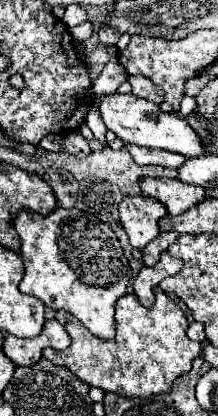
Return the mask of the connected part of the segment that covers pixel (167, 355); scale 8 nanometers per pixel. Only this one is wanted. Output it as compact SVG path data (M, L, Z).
M160 288L156 290L156 302L152 308L144 308L134 294L126 294L122 300L118 300L114 340L98 340L66 310L58 310L54 318L66 328L72 344L66 350L46 348L44 358L52 364L66 366L80 380L102 388L104 392L138 398L170 392L172 382L192 368L194 358L202 356L200 344L186 336L188 320L184 312Z

